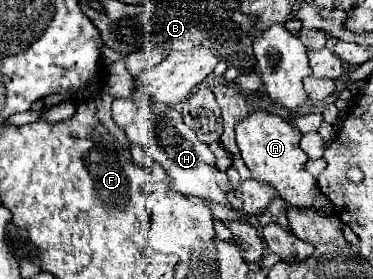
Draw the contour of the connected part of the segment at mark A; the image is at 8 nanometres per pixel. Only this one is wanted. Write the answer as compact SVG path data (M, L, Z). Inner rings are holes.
M257 109L237 123L235 133L239 153L257 181L273 185L289 205L313 207L313 199L317 197L317 183L305 169L307 155L299 149L301 133L289 119L269 113L265 109Z

